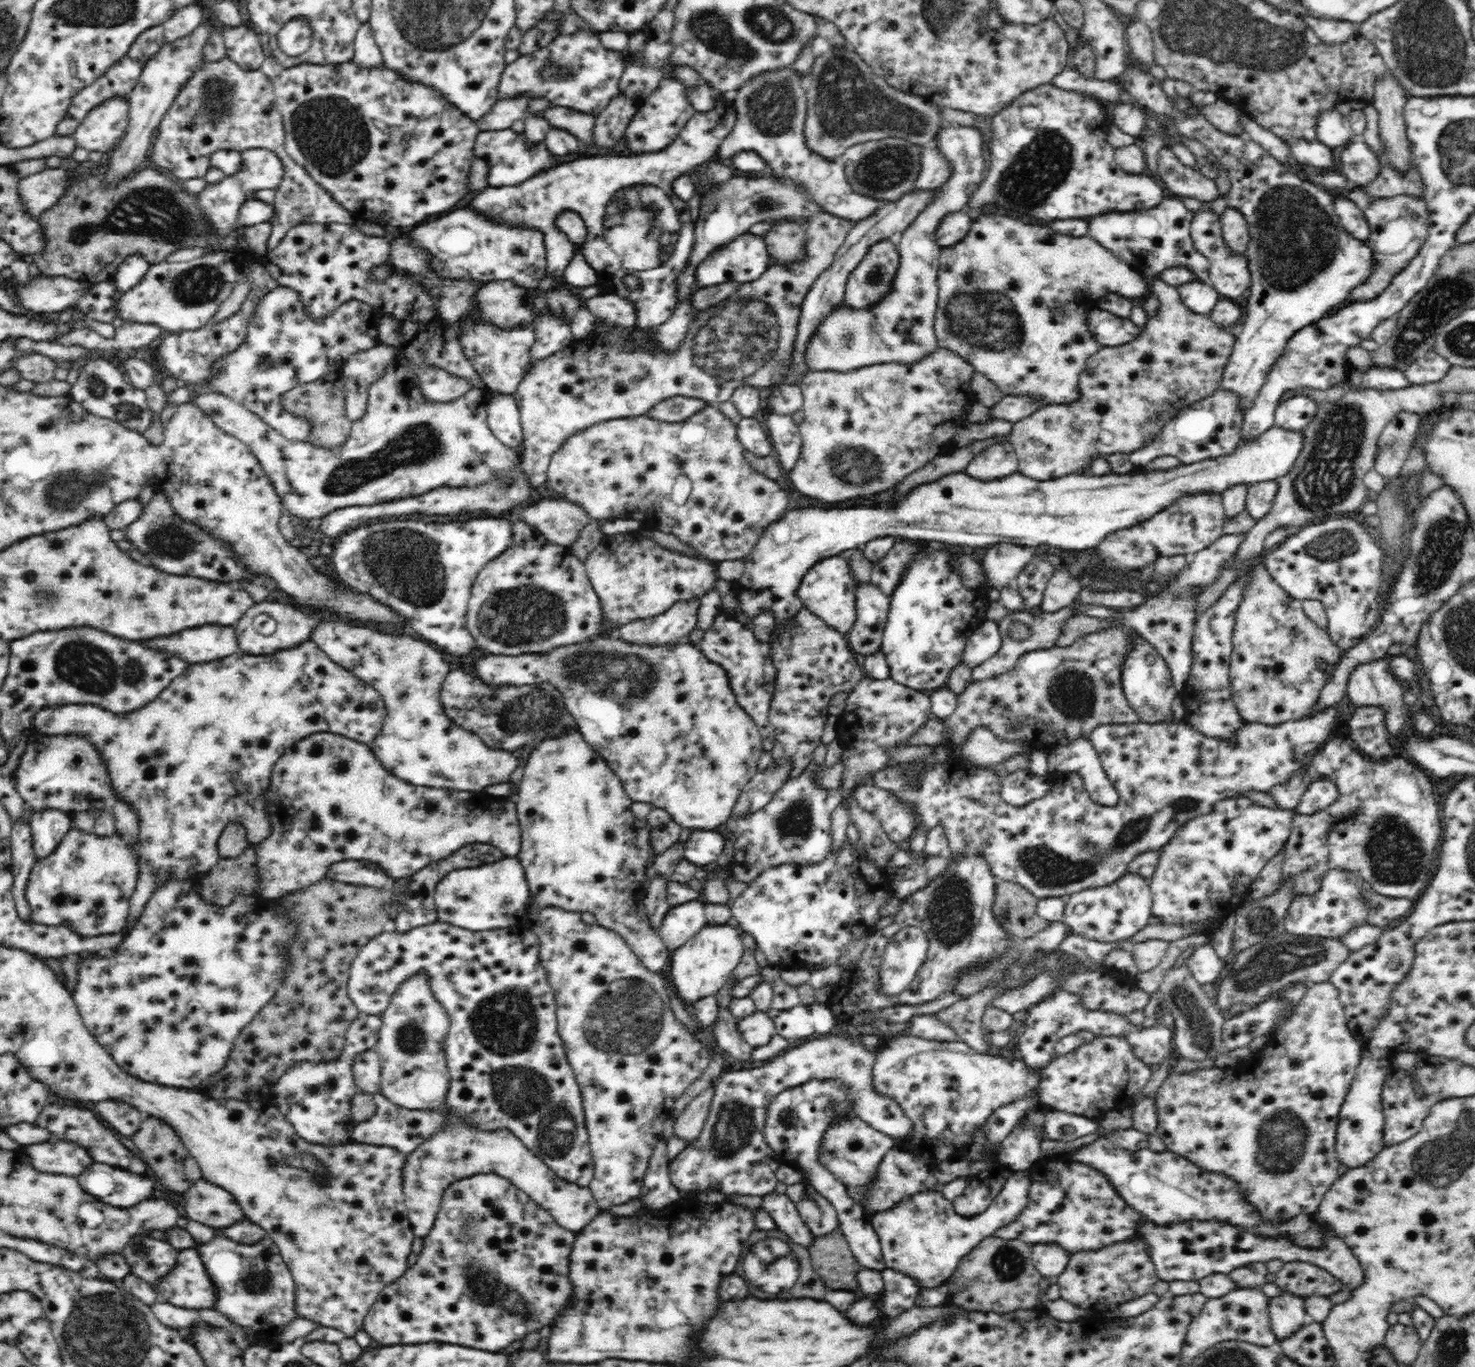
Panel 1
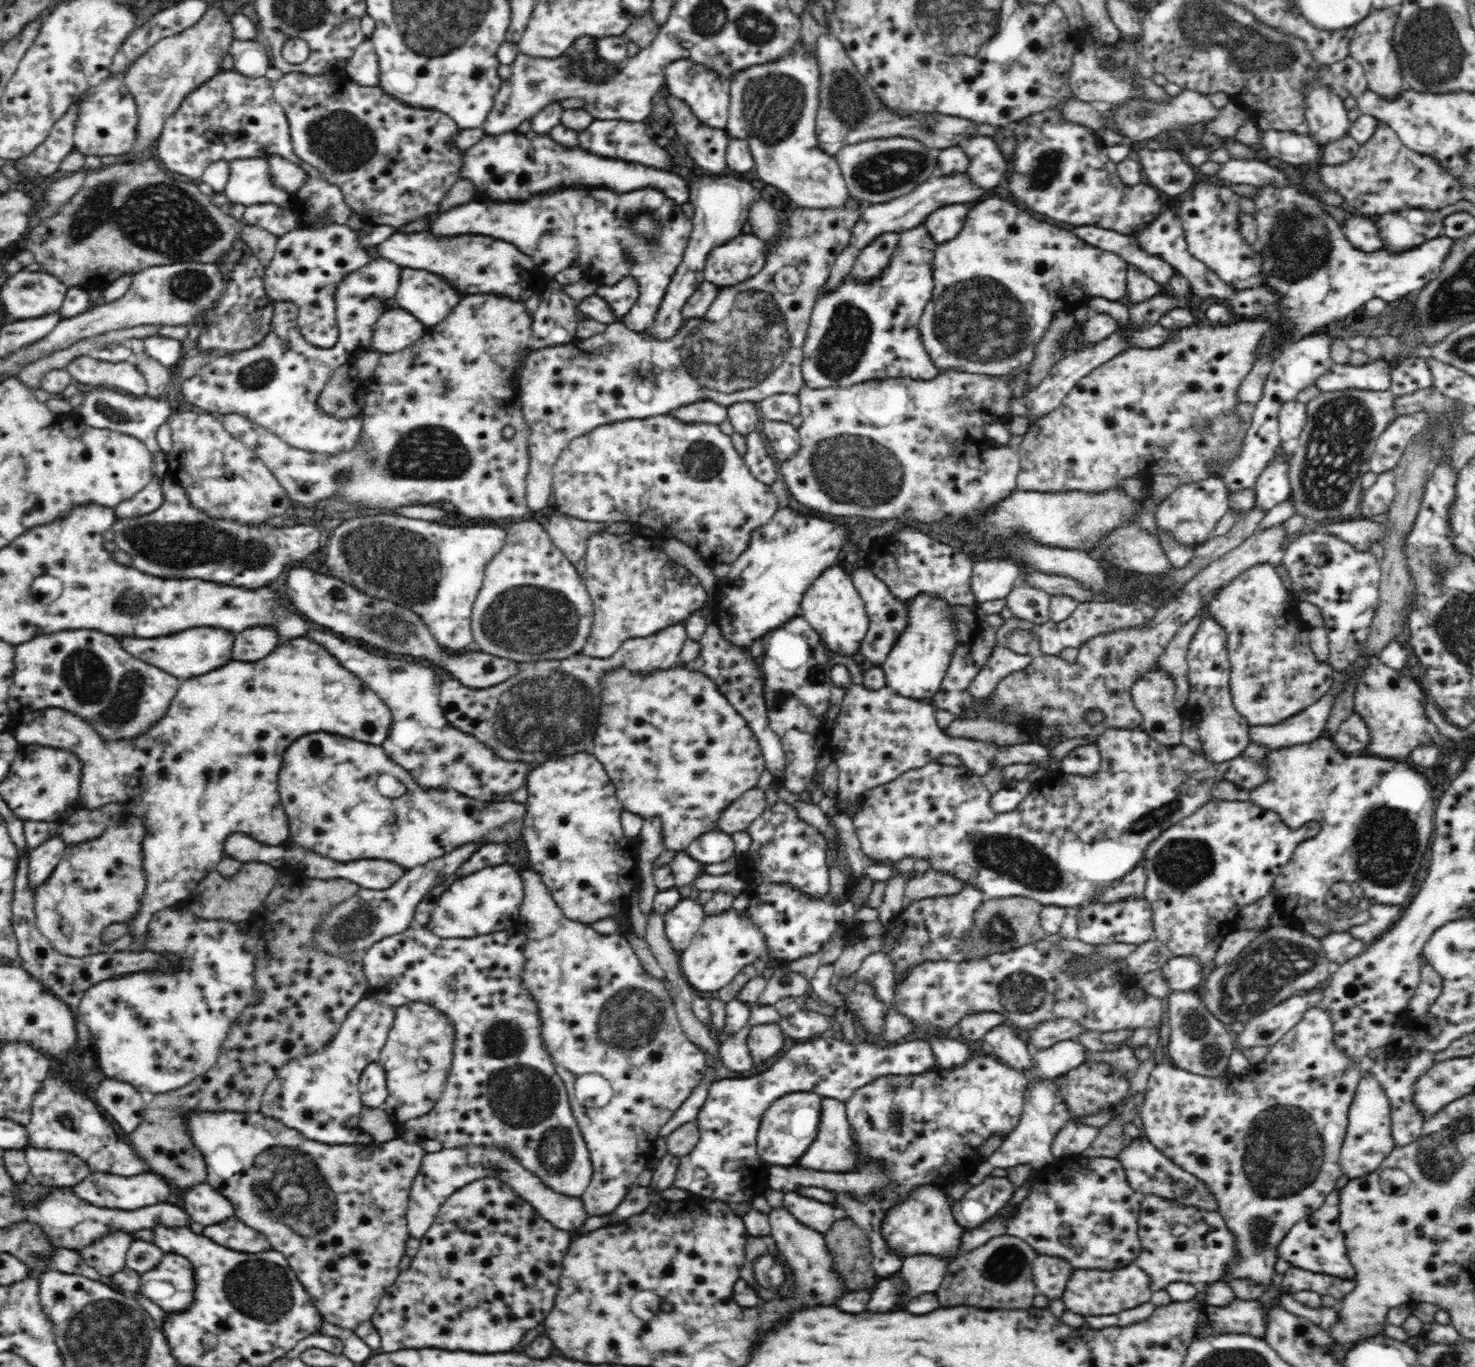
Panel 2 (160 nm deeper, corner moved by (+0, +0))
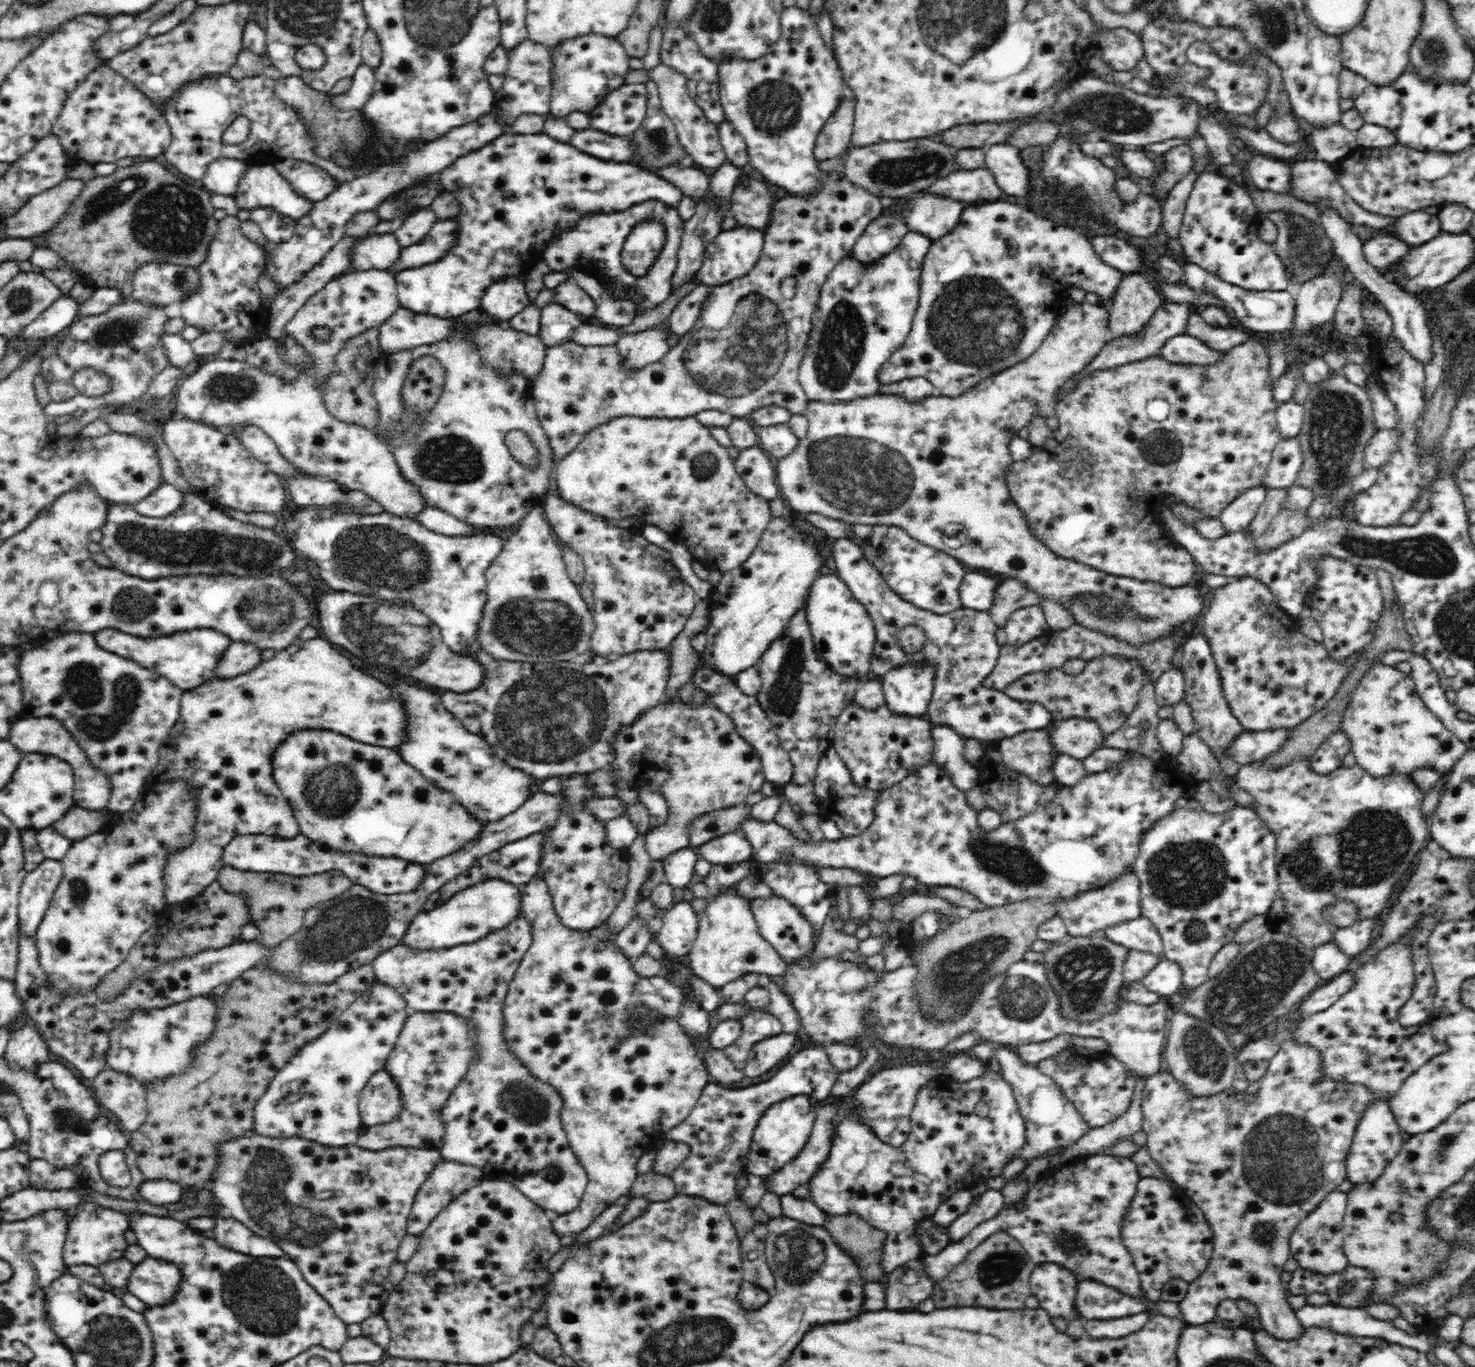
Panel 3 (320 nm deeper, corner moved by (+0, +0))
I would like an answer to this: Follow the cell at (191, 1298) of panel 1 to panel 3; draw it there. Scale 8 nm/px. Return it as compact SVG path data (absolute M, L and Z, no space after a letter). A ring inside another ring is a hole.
M146 1258L134 1268L124 1290L148 1306L166 1305L176 1296L181 1270L162 1259Z

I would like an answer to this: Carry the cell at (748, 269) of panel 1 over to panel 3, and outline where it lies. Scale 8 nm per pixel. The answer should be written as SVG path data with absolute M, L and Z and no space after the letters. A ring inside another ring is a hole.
M743 225L734 226L730 230L722 231L714 242L706 249L702 268L698 272L698 279L708 286L720 286L734 278L746 276L756 262L763 249L764 230Z

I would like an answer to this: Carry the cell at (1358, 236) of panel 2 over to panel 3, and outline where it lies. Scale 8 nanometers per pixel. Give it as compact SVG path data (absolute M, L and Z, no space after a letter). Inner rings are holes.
M1374 235L1363 242L1366 260L1380 273L1387 273L1388 267L1398 263L1409 250L1409 245L1392 235Z

